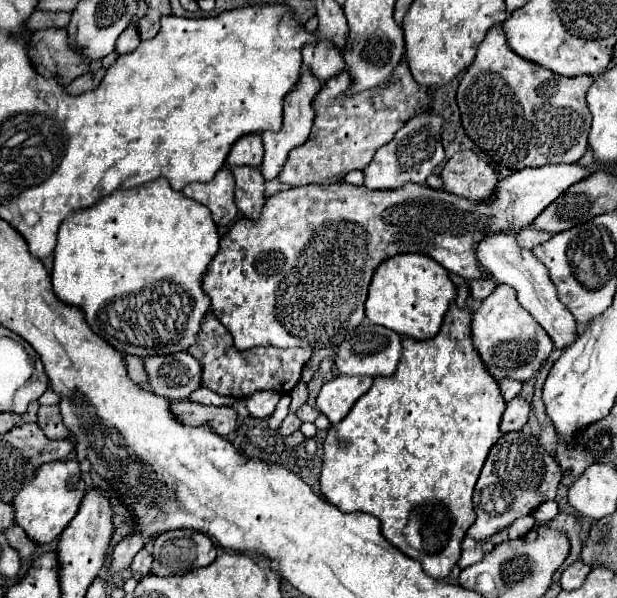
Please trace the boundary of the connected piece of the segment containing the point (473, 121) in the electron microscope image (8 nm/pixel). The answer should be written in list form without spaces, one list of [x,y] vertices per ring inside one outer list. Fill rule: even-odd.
[[[497,25],[487,33],[477,49],[475,61],[467,67],[457,87],[457,105],[461,109],[461,121],[467,135],[499,167],[519,171],[525,167],[539,167],[547,163],[575,163],[587,151],[591,113],[587,109],[585,93],[591,87],[591,81],[591,75],[563,77],[531,61],[525,61],[507,47],[501,25]]]

